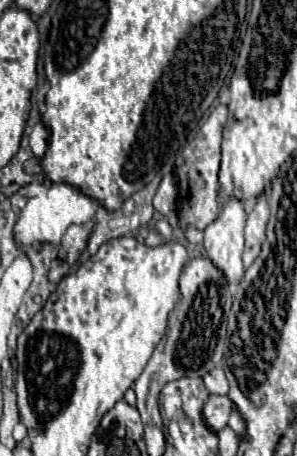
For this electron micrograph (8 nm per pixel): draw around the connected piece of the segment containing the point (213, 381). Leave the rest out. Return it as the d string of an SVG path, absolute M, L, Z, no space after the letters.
M215 368L207 376L203 376L203 382L205 382L205 388L209 390L209 394L227 394L229 392L229 382L221 368Z

